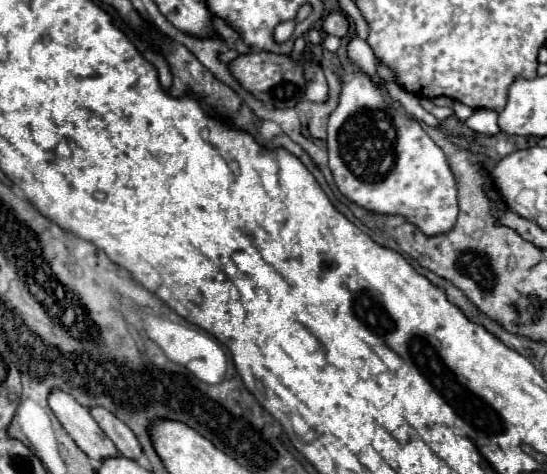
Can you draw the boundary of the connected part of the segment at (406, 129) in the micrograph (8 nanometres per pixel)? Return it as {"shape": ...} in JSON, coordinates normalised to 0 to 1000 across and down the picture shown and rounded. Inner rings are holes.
{"shape":[[[649,150],[645,162],[627,175],[620,222],[601,247],[598,319],[601,357],[616,399],[649,432],[697,454],[729,454],[781,500],[814,496],[832,479],[839,449],[835,382],[814,323],[770,272],[766,255],[748,247],[729,217],[718,217],[704,196],[697,196],[697,188],[689,188],[689,179],[664,154]]]}

